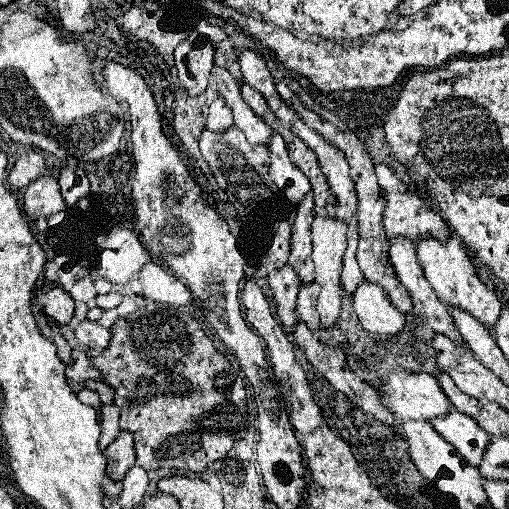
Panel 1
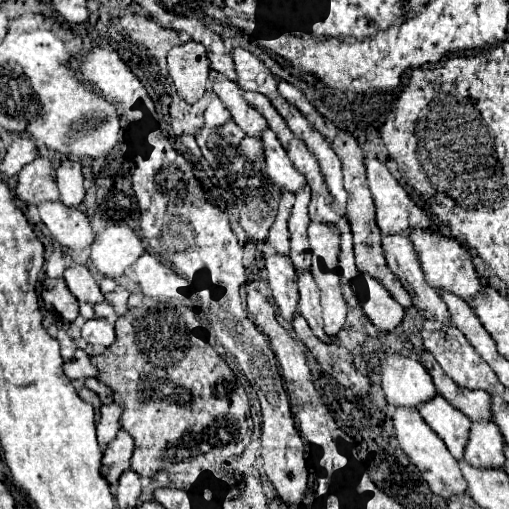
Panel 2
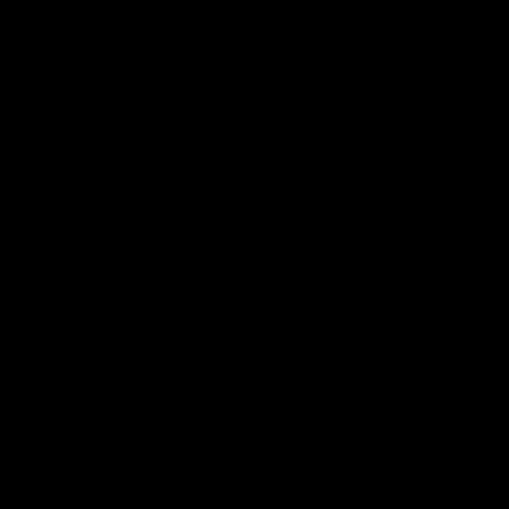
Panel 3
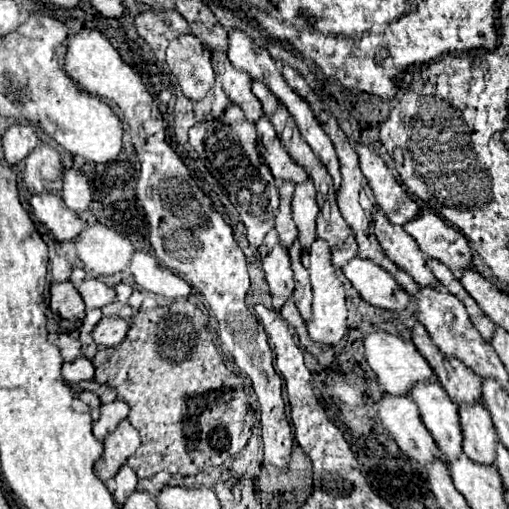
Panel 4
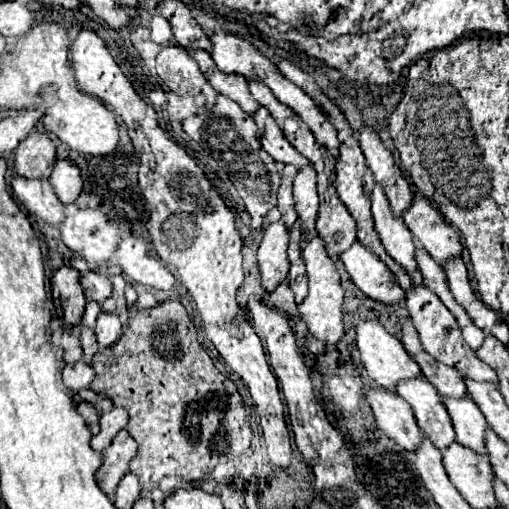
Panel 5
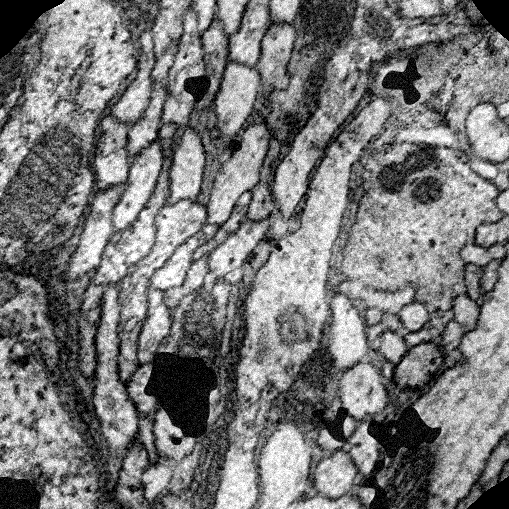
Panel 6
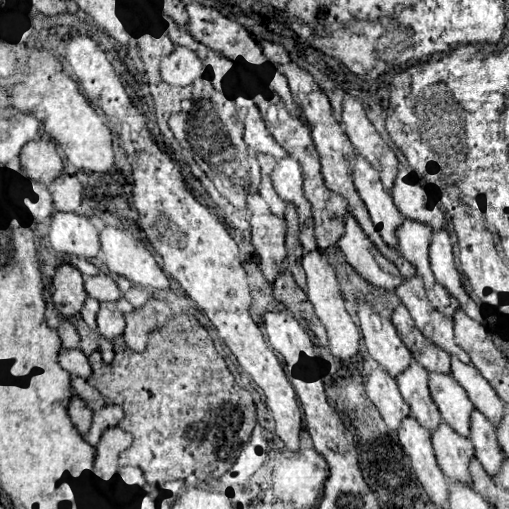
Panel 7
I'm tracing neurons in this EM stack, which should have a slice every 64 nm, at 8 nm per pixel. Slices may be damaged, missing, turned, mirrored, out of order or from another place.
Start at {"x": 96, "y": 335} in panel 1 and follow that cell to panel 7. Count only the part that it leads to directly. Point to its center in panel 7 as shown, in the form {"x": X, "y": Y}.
{"x": 111, "y": 324}

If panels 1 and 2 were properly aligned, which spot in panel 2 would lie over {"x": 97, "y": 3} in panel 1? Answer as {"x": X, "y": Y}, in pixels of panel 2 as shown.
{"x": 95, "y": 0}

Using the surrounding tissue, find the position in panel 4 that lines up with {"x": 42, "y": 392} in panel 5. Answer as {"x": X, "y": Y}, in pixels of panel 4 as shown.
{"x": 39, "y": 383}

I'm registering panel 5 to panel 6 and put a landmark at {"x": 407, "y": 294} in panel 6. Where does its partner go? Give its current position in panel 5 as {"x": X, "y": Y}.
{"x": 126, "y": 339}

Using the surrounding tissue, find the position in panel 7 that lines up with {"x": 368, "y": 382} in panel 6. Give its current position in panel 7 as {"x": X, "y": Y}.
{"x": 85, "y": 246}

